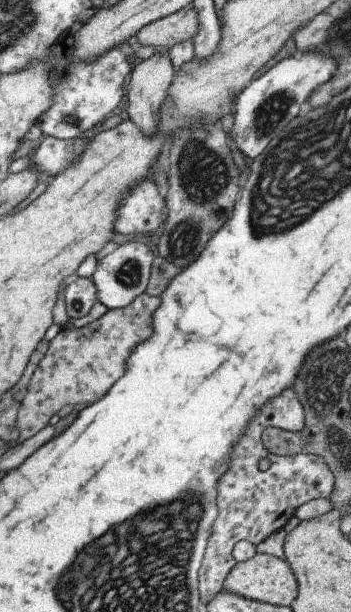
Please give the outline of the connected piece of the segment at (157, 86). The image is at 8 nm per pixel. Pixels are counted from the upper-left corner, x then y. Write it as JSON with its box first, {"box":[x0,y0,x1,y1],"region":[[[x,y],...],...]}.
{"box":[126,53,173,136],"region":[[[159,53],[153,54],[131,66],[126,96],[126,114],[128,115],[127,119],[134,122],[145,136],[156,133],[158,108],[165,98],[166,90],[171,82],[173,73],[170,58],[167,55]]]}

